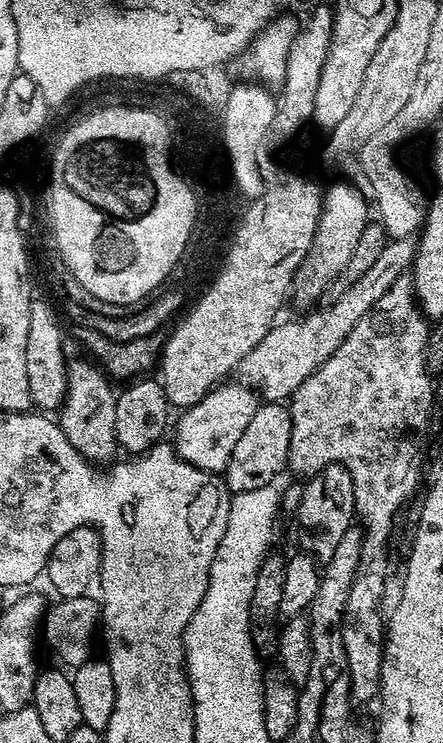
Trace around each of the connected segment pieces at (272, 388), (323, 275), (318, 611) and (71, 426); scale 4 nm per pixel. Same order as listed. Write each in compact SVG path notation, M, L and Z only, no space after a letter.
M416 236L389 240L370 270L366 270L366 274L362 274L362 278L358 278L334 305L317 307L312 310L316 312L301 320L277 323L266 338L262 338L262 342L250 350L250 354L242 358L238 369L239 383L248 385L264 402L284 402L291 398L294 390L298 390L298 386L302 386L302 382L306 382L306 378L310 378L310 374L314 374L314 370L318 370L318 366L322 366L322 362L326 362L334 350L338 350L346 334L358 326L374 302L378 302L378 298L382 298L382 294L386 294L386 290L390 290L390 286L394 286L394 282L398 282L398 278L411 269L416 260L417 243Z
M344 182L348 184L336 184L332 189L325 191L322 196L322 207L320 210L320 221L316 227L312 248L305 257L304 263L296 271L294 279L294 300L300 304L315 305L320 299L324 288L336 276L339 276L344 271L346 262L350 262L350 253L354 251L354 245L358 242L358 237L361 236L362 230L370 223L368 216L368 204L364 201L364 196L358 189L352 185L352 182Z
M353 526L346 530L348 536L342 534L342 542L338 542L338 547L334 550L334 558L330 558L323 565L320 574L320 585L318 586L318 594L314 594L312 604L306 613L309 620L309 638L312 643L312 655L315 663L320 664L324 668L328 668L331 664L337 664L338 669L333 671L327 677L326 683L322 690L334 690L338 680L349 680L347 671L348 663L346 662L346 650L342 646L342 634L340 633L340 622L344 619L344 607L346 606L346 598L348 591L354 580L354 574L358 570L358 558L362 550L362 536L356 540L356 533L359 527Z
M73 359L68 365L68 389L64 395L64 403L58 409L58 423L70 446L74 446L74 450L82 454L84 460L100 466L103 460L111 461L111 456L118 452L114 430L117 393L112 392L113 385L109 377L91 359L83 359Z

